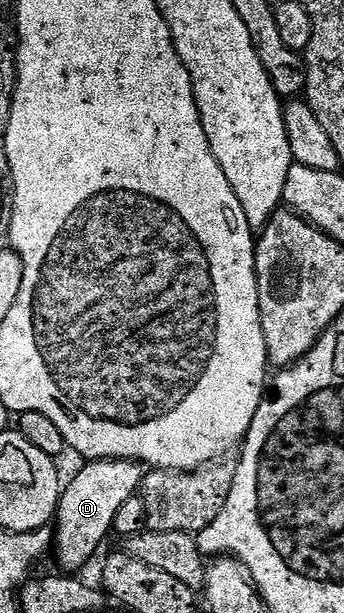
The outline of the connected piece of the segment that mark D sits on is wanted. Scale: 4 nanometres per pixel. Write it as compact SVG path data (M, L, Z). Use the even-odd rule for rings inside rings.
M125 459L91 460L83 465L86 466L70 482L68 480L65 482L62 497L58 500L56 524L52 529L52 545L56 553L58 549L58 561L66 571L82 571L78 569L84 568L97 555L102 540L108 535L111 536L116 511L120 511L121 505L141 490L144 476L143 466L139 462Z

